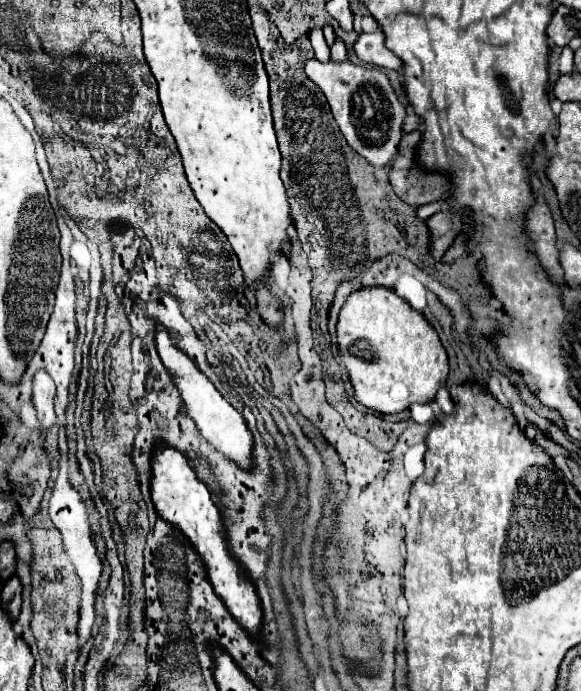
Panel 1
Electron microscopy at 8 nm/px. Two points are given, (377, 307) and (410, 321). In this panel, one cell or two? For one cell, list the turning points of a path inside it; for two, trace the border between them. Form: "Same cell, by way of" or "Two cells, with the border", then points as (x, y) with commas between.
Same cell, by way of (394, 311)

